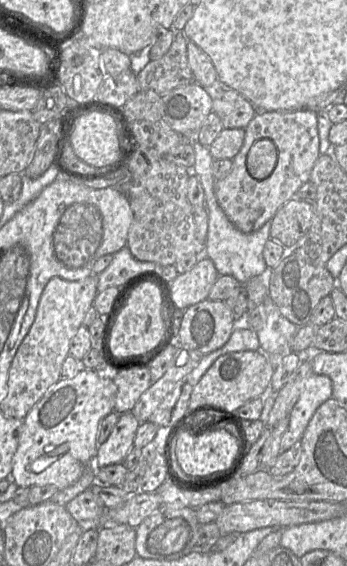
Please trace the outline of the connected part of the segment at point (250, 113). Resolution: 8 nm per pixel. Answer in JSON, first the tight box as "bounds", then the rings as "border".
{"bounds":[204,80,258,129],"border":[[[219,80],[211,87],[204,88],[212,97],[212,111],[218,115],[225,129],[245,129],[258,113],[247,98],[226,87]]]}

